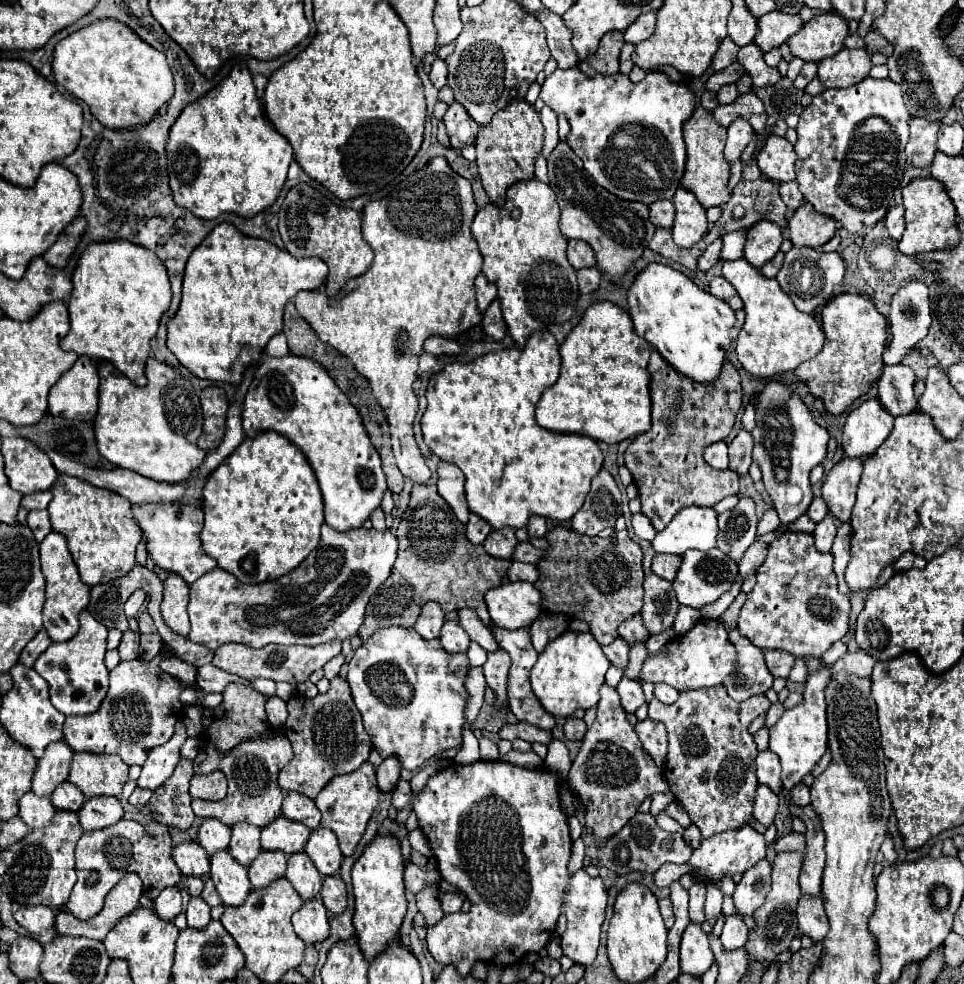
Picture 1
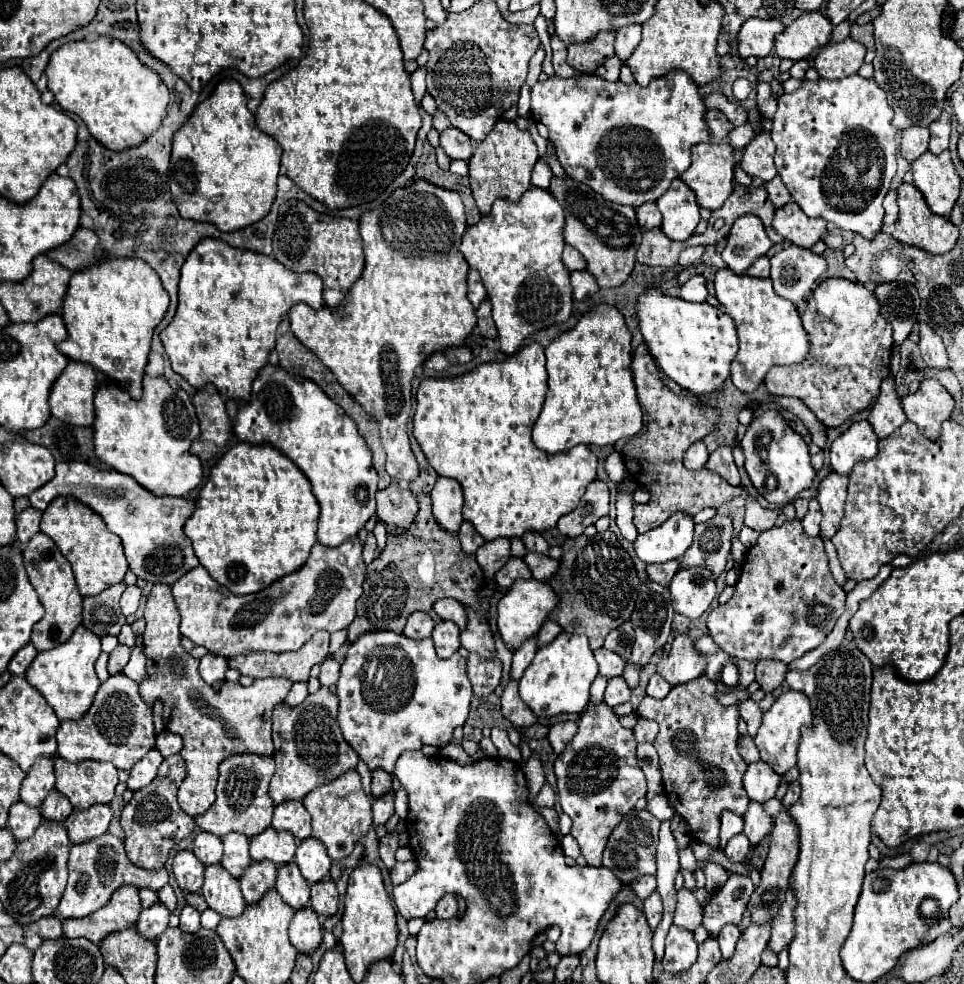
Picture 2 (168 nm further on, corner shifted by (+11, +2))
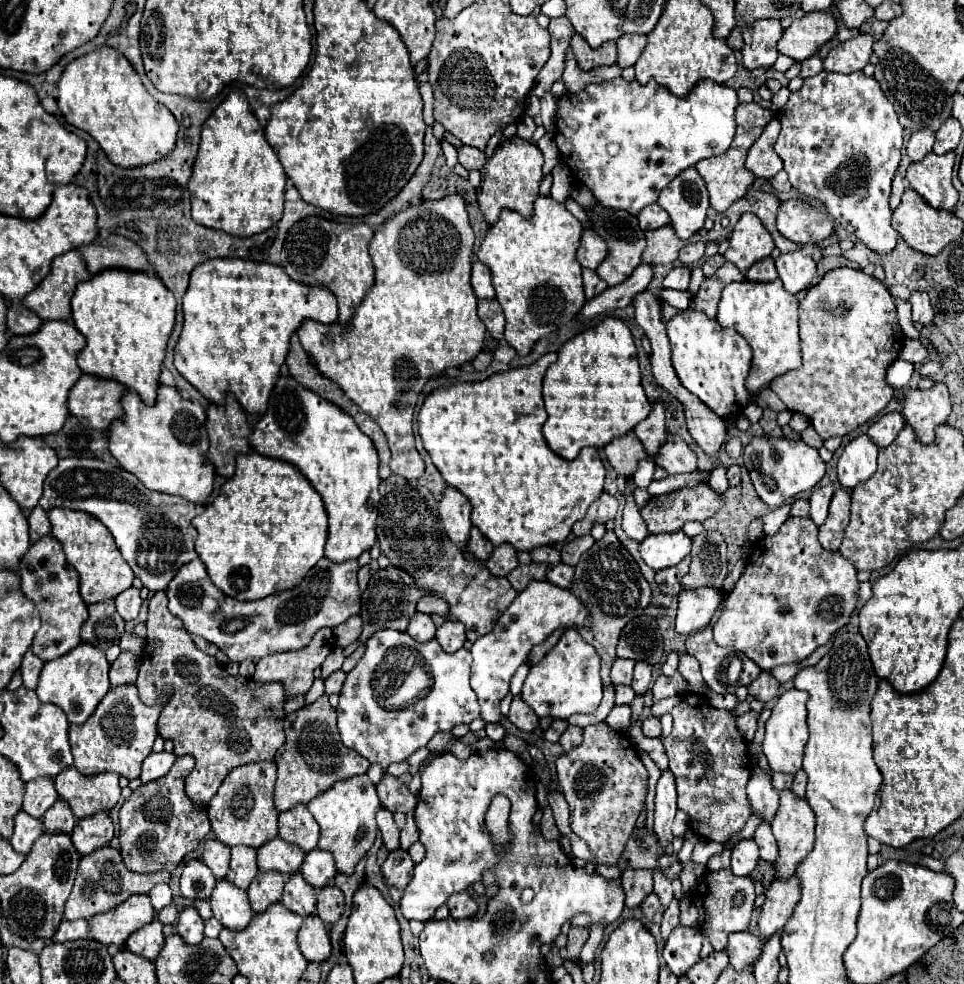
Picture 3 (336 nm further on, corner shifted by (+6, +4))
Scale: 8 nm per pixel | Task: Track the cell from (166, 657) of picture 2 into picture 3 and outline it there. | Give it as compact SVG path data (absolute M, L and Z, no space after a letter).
M156 592L150 598L148 604L148 620L146 620L148 636L146 646L142 652L142 664L136 680L138 698L152 706L160 692L170 684L174 688L174 696L164 706L160 718L158 718L158 734L164 740L174 742L174 754L190 754L196 760L194 770L186 778L186 794L192 802L206 806L214 794L218 792L220 784L228 776L228 772L236 766L254 762L254 760L272 760L276 750L284 742L284 688L278 682L270 684L258 684L252 677L230 676L222 664L216 662L216 658L200 652L194 642L190 640L190 634L186 632L180 618L170 614L168 610L168 598L166 592Z

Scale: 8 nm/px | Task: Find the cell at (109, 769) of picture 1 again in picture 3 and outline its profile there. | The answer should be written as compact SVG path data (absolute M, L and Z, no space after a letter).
M76 768L62 770L56 778L56 790L62 800L66 800L78 820L88 818L96 812L110 812L118 798L118 774L104 772L94 776L82 776Z

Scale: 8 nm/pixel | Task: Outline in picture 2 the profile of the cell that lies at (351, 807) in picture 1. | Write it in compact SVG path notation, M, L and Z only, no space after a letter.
M357 770L347 772L345 776L339 776L337 780L315 788L313 792L309 792L309 796L305 796L303 806L307 808L307 812L313 818L313 834L317 840L321 840L327 846L327 854L331 856L331 860L341 860L345 856L351 854L353 846L357 840L361 840L369 826L371 826L371 798L363 792L361 786L361 776L357 774Z

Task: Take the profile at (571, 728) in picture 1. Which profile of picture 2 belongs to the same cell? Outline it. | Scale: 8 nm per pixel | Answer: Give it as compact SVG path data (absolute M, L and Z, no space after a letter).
M557 722L551 726L547 738L549 738L553 750L557 754L561 754L563 748L569 744L569 740L575 736L575 732L577 732L577 722Z

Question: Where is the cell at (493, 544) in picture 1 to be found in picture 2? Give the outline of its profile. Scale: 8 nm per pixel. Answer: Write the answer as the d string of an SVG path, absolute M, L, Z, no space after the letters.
M497 538L497 540L491 540L491 542L485 542L477 552L477 562L479 566L485 570L487 578L493 578L495 572L509 560L511 556L511 546L509 546L509 540L505 538Z

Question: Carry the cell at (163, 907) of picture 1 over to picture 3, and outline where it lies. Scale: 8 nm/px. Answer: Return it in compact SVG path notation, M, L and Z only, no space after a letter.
M152 920L148 926L142 926L136 930L128 940L126 940L126 950L144 956L146 960L156 960L164 946L164 934L162 934L162 924L158 920Z

